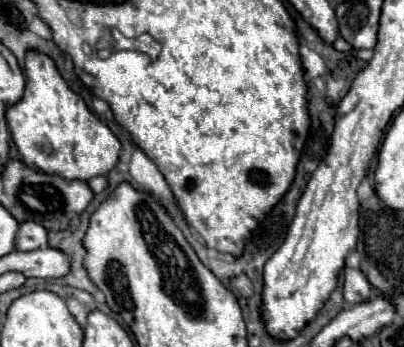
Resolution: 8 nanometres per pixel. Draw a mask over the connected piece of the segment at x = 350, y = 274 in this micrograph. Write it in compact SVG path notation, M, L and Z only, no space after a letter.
M345 269L345 289L343 289L345 301L349 303L363 303L371 295L371 285L361 275L359 269Z

